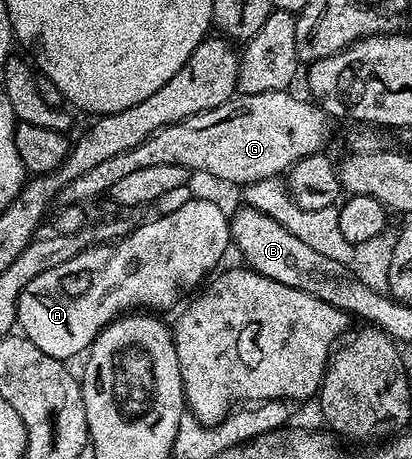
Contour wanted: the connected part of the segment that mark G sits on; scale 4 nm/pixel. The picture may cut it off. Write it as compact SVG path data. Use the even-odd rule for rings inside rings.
M290 90L236 94L235 98L225 101L225 105L217 105L217 109L185 117L185 121L177 121L153 133L153 137L141 141L137 149L125 149L125 153L108 157L101 165L89 169L89 173L81 173L81 177L69 181L58 193L58 206L87 205L98 195L106 196L128 173L149 165L181 165L189 173L213 173L213 177L224 184L250 185L282 176L297 160L320 154L326 148L323 146L331 135L332 126L322 106L291 94Z

